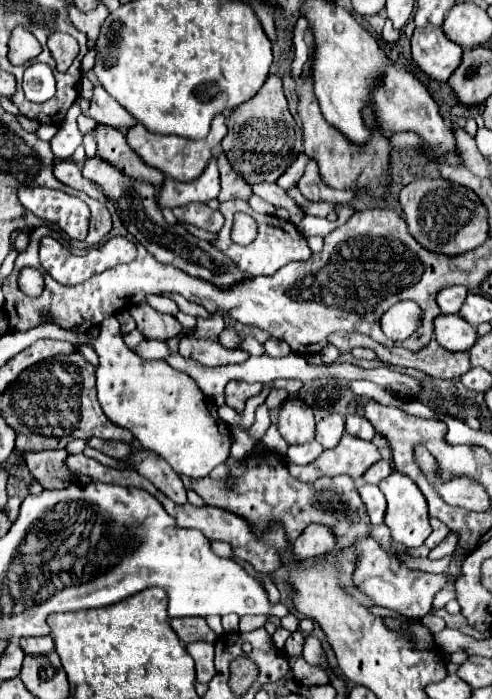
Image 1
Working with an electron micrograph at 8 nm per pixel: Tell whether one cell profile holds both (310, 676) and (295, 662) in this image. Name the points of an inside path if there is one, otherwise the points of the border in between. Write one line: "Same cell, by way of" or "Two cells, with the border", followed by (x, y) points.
Same cell, by way of (302, 670)

